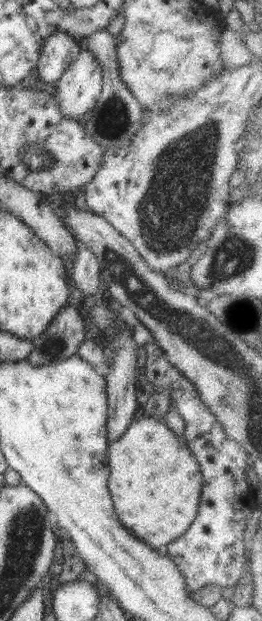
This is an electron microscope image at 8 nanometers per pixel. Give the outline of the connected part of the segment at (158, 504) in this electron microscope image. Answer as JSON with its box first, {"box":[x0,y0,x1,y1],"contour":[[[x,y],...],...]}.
{"box":[107,413,203,550],"contour":[[[139,413],[128,425],[127,431],[123,432],[120,438],[109,442],[107,455],[108,466],[110,467],[108,488],[110,496],[112,497],[115,513],[118,514],[118,521],[120,521],[120,524],[124,525],[124,527],[126,527],[130,532],[133,532],[142,542],[145,542],[152,548],[156,549],[163,550],[167,544],[170,544],[173,540],[180,538],[186,530],[188,530],[190,524],[196,520],[196,516],[198,516],[203,483],[200,465],[195,459],[195,456],[191,453],[191,450],[187,447],[187,444],[180,441],[166,423],[162,423],[162,421],[158,421],[152,417],[144,417],[141,413]]]}

